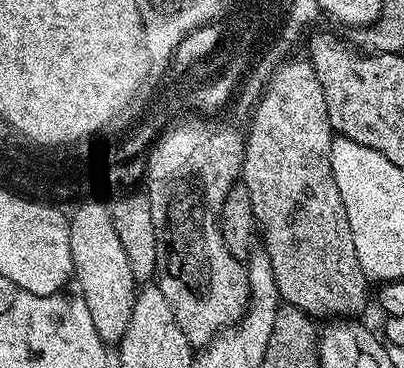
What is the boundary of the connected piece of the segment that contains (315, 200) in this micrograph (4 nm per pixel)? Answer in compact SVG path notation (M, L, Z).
M285 59L273 70L267 87L259 101L256 102L254 111L251 113L252 125L246 131L244 142L244 171L242 182L246 190L250 190L250 202L254 206L254 218L258 225L259 235L264 235L262 251L270 258L270 266L274 270L274 282L280 291L280 299L285 304L292 304L300 308L313 318L319 316L332 316L328 318L356 318L360 311L370 304L370 292L368 287L370 281L365 276L362 266L358 262L358 254L354 250L354 238L350 234L350 222L346 218L346 206L342 202L342 194L338 194L338 182L334 182L330 154L332 153L332 142L334 133L330 126L330 118L326 114L326 94L322 94L322 82L318 82L318 74L314 74L311 59L292 60Z

